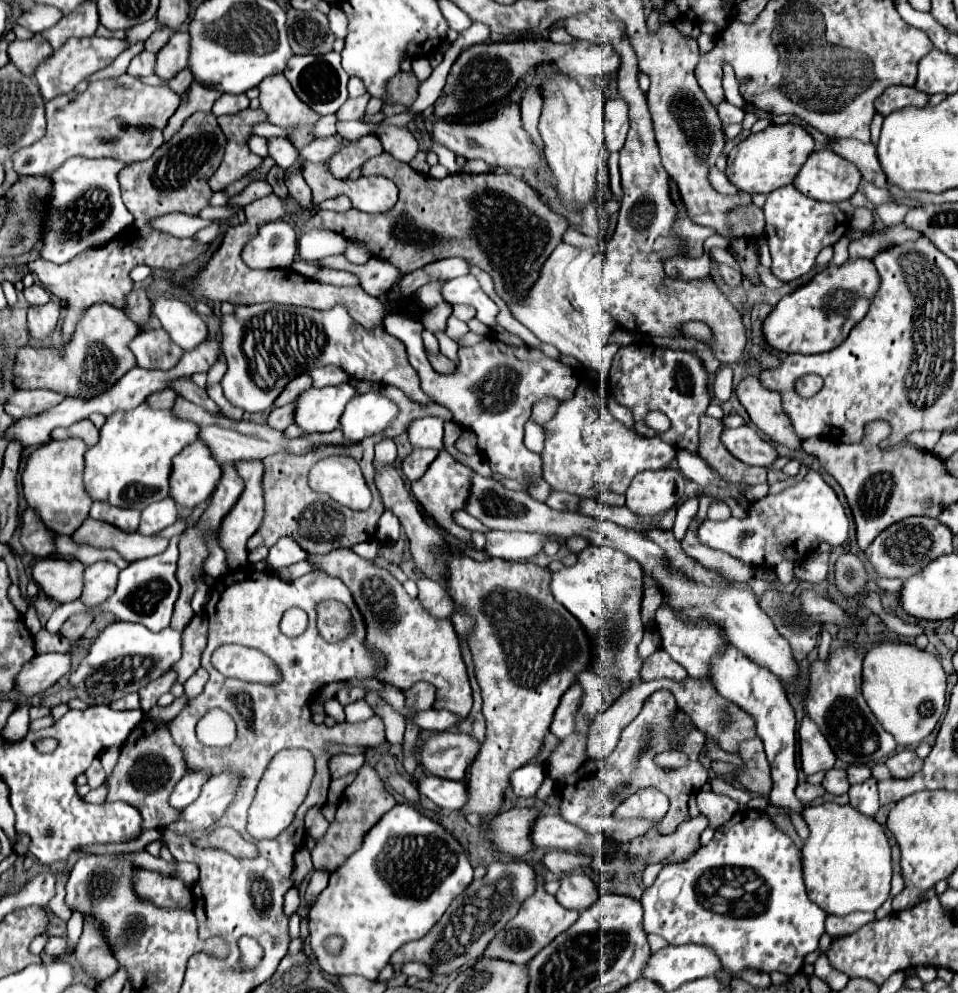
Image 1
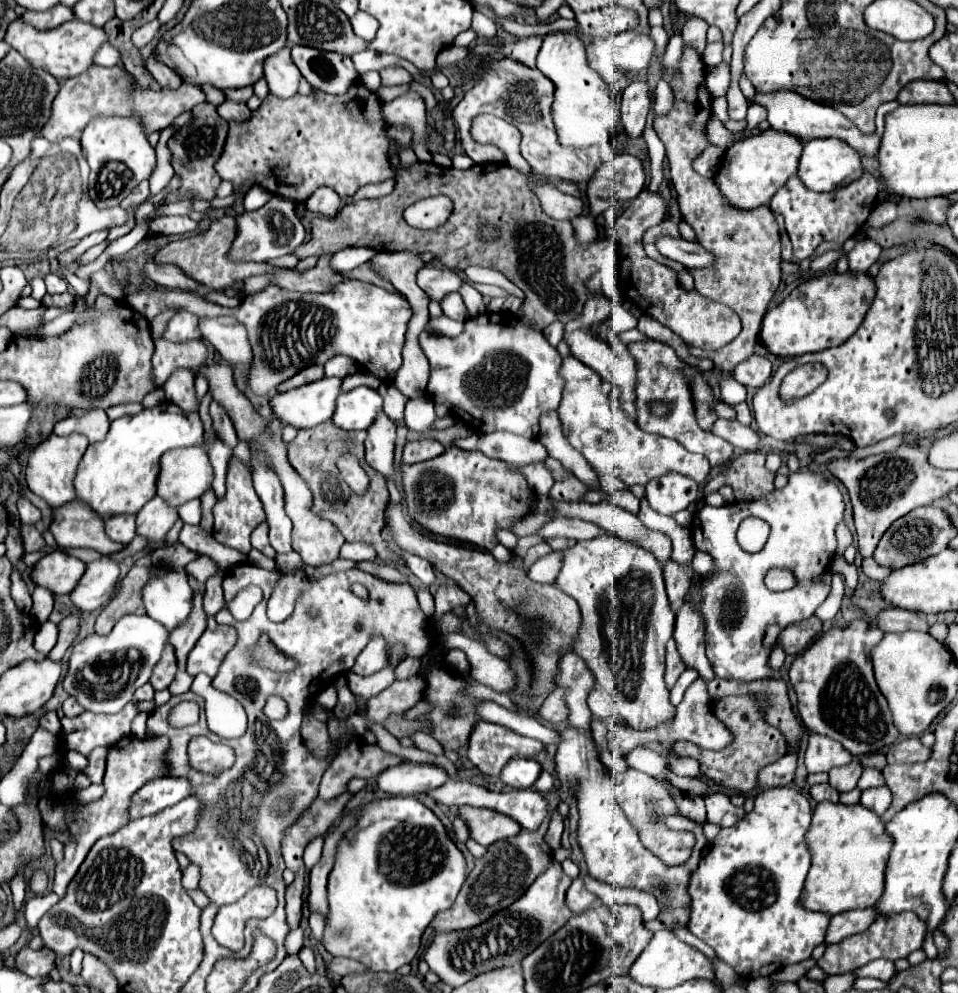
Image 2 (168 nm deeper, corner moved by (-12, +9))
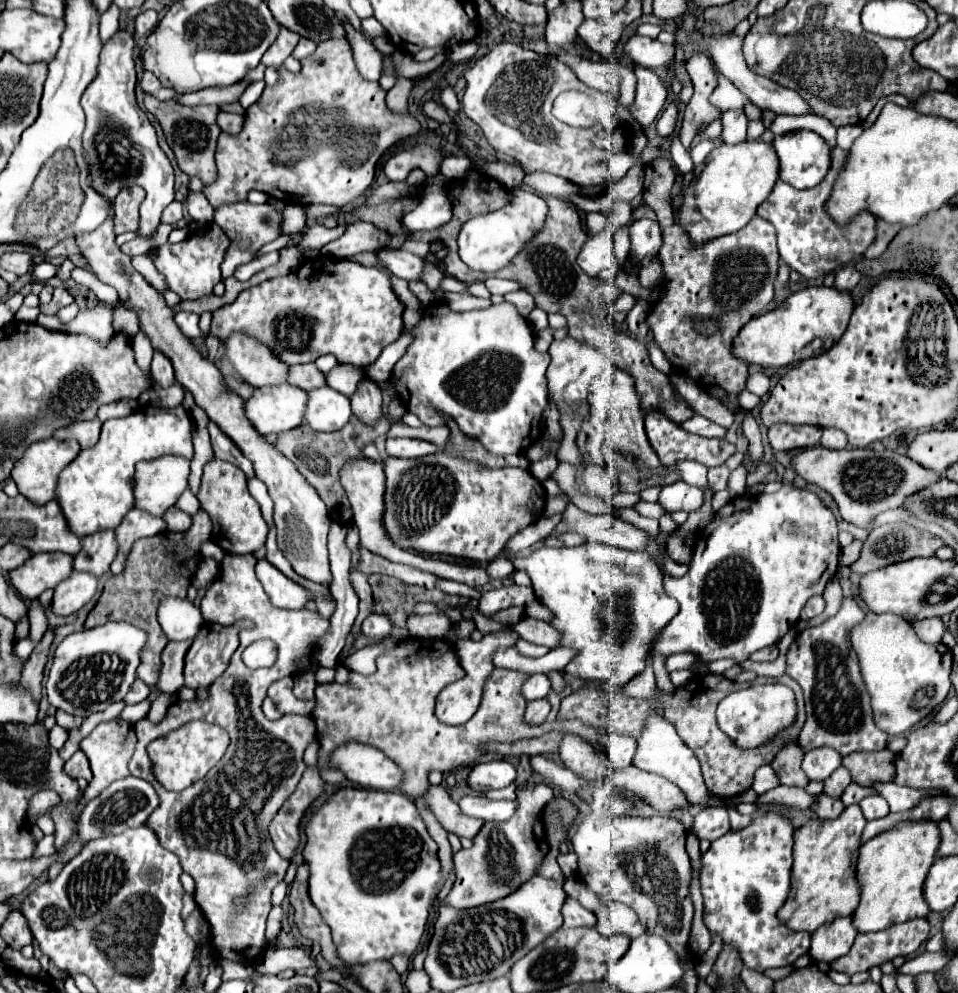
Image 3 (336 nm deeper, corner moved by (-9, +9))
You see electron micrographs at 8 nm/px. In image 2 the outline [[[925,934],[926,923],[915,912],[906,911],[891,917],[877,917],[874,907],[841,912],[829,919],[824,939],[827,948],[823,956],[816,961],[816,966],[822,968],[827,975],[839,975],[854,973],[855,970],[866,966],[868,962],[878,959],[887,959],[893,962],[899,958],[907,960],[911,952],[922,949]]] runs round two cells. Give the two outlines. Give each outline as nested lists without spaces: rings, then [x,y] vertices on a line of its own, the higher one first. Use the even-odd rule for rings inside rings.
[[[864,908],[835,914],[829,919],[824,943],[835,945],[854,934],[862,934],[877,919],[876,909]]]
[[[906,911],[891,917],[877,919],[862,934],[854,934],[845,940],[826,948],[823,956],[816,961],[816,966],[822,968],[827,975],[854,973],[868,962],[887,959],[895,962],[897,959],[907,960],[913,951],[922,949],[925,941],[926,923],[915,912]]]

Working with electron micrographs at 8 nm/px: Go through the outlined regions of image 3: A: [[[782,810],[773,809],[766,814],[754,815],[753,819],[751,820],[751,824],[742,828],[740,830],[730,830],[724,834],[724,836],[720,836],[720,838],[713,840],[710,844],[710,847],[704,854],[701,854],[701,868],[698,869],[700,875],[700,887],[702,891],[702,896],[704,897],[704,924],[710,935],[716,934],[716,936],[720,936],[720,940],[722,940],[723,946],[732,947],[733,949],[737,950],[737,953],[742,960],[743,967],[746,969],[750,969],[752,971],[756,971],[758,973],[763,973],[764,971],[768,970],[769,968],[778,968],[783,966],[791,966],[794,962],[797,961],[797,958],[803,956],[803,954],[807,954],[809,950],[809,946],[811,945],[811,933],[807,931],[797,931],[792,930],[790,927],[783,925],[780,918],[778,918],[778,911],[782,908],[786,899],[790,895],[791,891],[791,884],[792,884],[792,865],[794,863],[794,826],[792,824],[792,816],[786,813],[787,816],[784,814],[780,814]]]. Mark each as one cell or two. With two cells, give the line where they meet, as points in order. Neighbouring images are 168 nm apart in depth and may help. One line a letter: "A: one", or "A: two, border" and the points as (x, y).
A: one

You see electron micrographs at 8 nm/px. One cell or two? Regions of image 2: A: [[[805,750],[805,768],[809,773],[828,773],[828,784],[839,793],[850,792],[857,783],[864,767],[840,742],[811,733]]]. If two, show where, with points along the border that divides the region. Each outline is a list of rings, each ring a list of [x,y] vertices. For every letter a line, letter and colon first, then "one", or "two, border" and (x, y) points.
A: two, border (854, 759), (845, 765), (837, 765), (827, 772)

